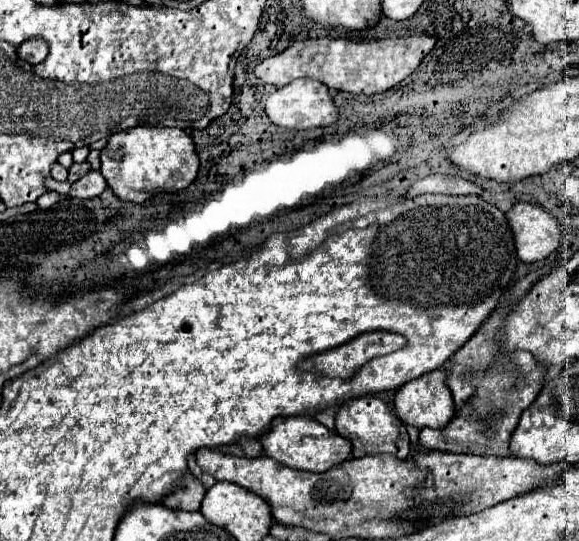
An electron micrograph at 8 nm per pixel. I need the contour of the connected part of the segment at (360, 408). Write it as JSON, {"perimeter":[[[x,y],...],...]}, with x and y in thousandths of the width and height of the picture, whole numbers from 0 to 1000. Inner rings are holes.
{"perimeter":[[[623,734],[623,738],[610,738],[589,749],[582,760],[579,793],[585,804],[606,815],[610,845],[675,837],[686,848],[703,848],[710,841],[710,815],[706,815],[696,778],[682,771],[655,734]]]}

